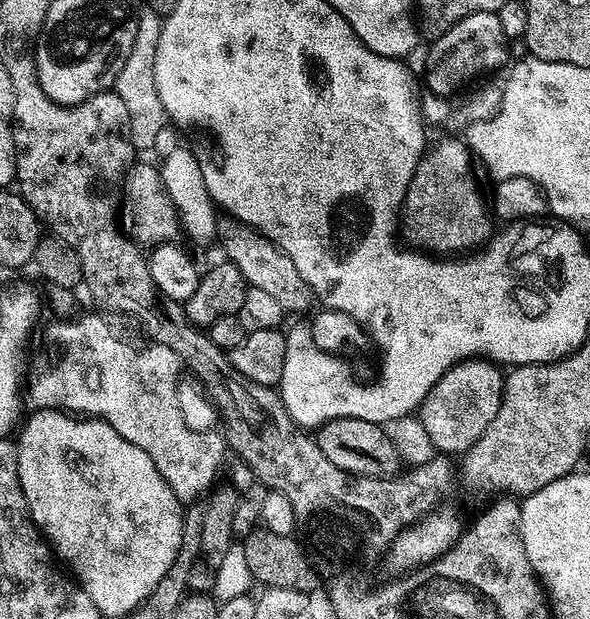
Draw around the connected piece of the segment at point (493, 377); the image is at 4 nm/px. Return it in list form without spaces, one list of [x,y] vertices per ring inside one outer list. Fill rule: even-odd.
[[[470,359],[451,366],[439,383],[427,390],[419,410],[423,427],[427,427],[427,435],[431,435],[434,450],[445,455],[468,453],[483,431],[487,431],[491,419],[495,419],[504,392],[502,370],[488,359]]]

